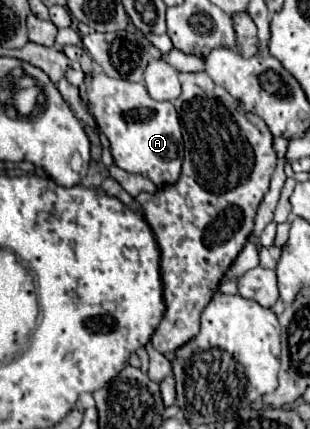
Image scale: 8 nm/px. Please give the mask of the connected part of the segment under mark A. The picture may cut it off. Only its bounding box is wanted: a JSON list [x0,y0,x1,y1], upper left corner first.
[80,69,184,189]

